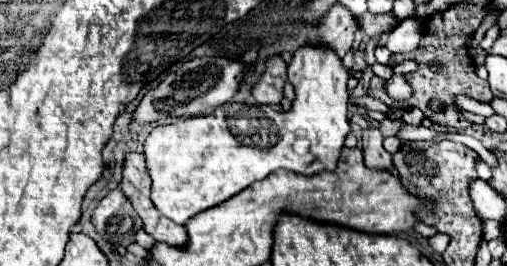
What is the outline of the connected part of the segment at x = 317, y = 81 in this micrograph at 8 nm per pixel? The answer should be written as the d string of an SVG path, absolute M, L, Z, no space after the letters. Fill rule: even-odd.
M304 43L294 53L288 65L288 81L294 85L295 99L290 111L274 111L272 107L262 105L248 105L248 111L238 109L240 113L232 113L230 109L216 109L208 115L190 117L186 121L178 121L174 125L160 125L156 127L144 147L146 155L146 171L150 175L150 199L154 207L168 219L178 225L184 225L192 215L214 207L232 195L240 193L254 181L264 179L276 169L296 171L300 175L312 175L324 169L334 171L340 149L344 145L346 135L350 133L350 125L346 119L348 107L348 91L346 83L350 79L350 71L344 67L342 59L332 47L318 45L318 43ZM308 139L310 149L308 153L298 151L298 141Z

